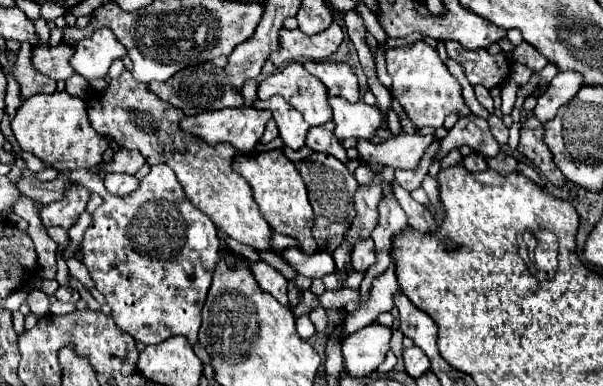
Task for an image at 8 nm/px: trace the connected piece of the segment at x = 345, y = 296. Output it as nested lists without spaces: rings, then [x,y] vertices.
[[[342,286],[342,288],[338,288],[338,290],[332,290],[332,292],[324,292],[322,296],[318,296],[320,298],[320,304],[322,304],[322,308],[326,308],[326,310],[338,310],[338,308],[342,308],[344,304],[348,304],[350,300],[356,300],[358,298],[358,290],[354,290],[354,288],[348,288],[348,286]]]

